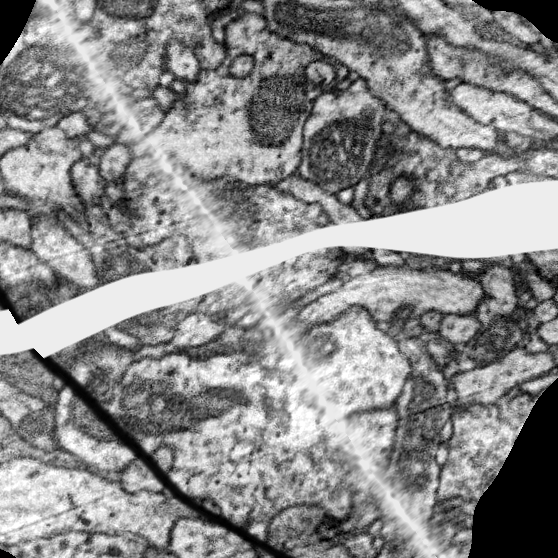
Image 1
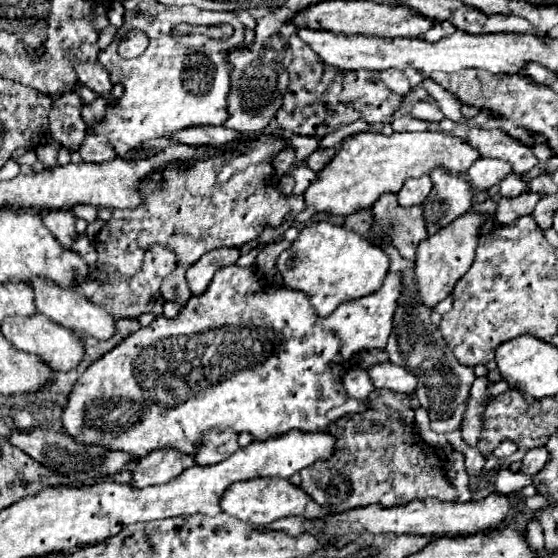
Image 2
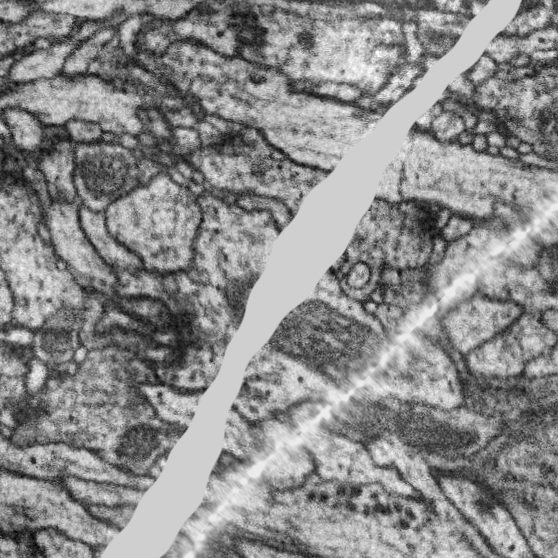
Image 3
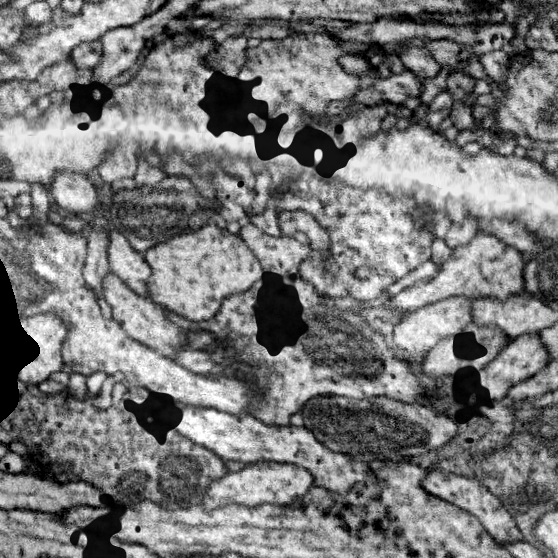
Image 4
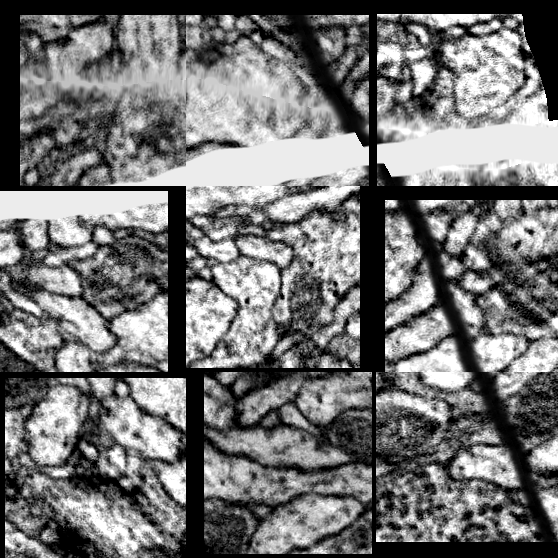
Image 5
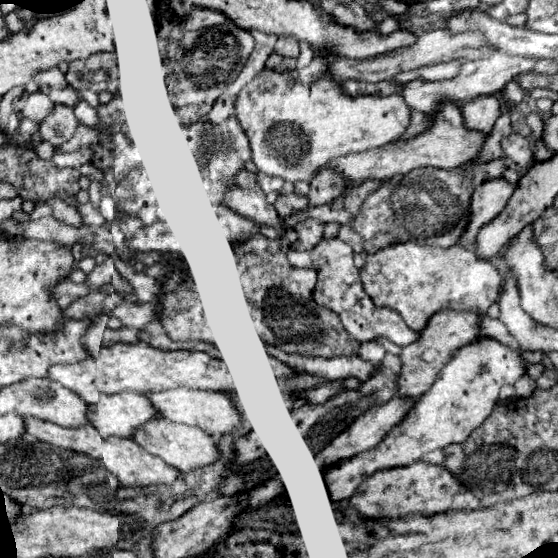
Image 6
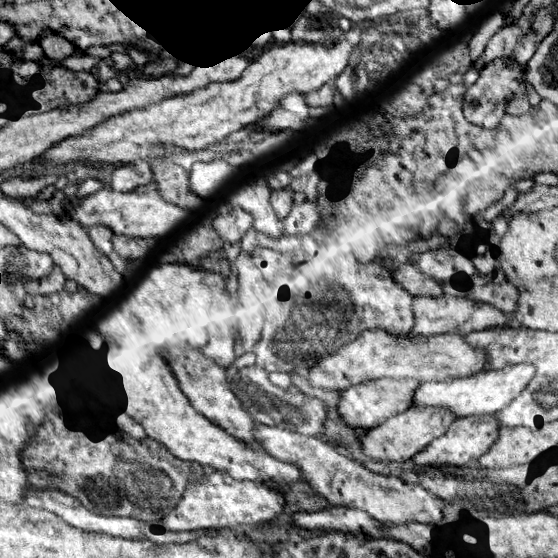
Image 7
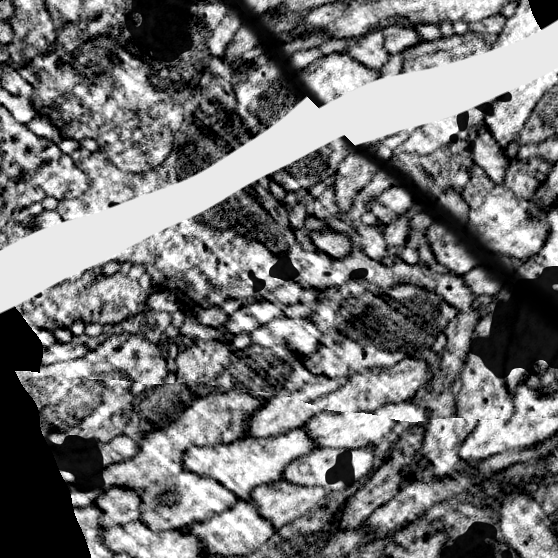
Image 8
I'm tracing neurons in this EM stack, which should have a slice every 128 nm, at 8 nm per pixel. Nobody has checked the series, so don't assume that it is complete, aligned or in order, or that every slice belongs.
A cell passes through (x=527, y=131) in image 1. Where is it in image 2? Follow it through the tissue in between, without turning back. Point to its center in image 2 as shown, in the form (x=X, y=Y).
(x=357, y=17)

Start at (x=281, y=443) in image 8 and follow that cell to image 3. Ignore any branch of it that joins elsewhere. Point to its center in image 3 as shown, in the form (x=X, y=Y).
(x=527, y=288)

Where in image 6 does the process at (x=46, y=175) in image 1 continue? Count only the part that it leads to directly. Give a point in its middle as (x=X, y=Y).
(x=118, y=367)

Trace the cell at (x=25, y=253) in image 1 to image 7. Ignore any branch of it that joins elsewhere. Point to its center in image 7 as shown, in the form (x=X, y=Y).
(x=398, y=440)

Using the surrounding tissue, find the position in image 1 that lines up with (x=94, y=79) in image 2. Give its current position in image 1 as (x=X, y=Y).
(x=191, y=90)

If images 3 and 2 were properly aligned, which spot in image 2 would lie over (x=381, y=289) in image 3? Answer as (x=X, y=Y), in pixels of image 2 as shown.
(x=151, y=303)

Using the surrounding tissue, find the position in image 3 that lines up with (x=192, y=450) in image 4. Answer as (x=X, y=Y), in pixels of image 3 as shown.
(x=142, y=414)

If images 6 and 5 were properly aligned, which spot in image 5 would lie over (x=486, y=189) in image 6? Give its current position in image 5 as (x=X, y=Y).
(x=71, y=273)

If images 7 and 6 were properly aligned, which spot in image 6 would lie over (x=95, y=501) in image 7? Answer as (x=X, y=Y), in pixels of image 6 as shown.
(x=556, y=466)

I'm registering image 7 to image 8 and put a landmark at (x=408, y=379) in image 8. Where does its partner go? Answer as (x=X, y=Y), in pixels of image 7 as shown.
(x=315, y=387)

